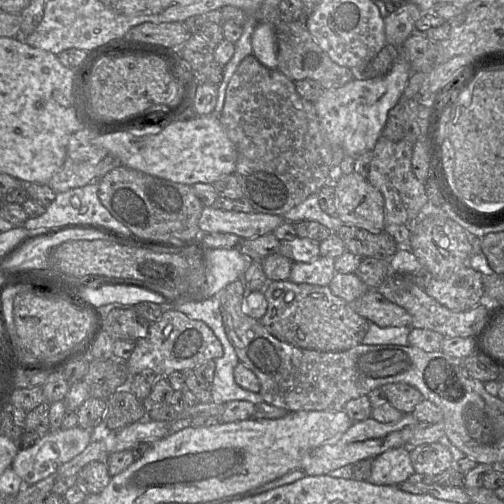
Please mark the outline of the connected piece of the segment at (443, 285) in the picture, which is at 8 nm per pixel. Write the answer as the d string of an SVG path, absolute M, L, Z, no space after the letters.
M462 267L448 279L433 278L425 292L443 306L457 312L486 302L483 274L472 267Z

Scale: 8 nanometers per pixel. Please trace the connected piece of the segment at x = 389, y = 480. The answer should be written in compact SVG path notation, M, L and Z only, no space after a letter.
M409 447L393 448L372 460L368 482L376 485L398 486L414 474Z

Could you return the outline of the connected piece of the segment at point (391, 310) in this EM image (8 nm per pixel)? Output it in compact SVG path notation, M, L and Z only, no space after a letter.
M368 290L349 304L358 315L379 327L410 327L412 322L404 308L390 302L376 290Z

